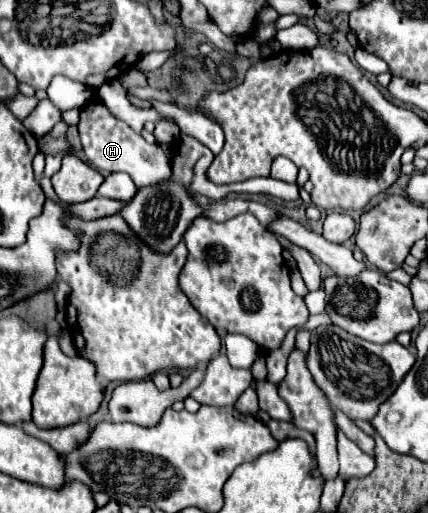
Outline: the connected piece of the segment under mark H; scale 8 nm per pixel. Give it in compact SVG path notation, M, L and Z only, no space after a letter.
M99 96L91 98L79 114L79 138L83 144L83 152L87 162L99 172L127 172L137 186L147 186L153 182L167 180L171 176L171 166L163 148L157 144L145 142L145 138L133 132L123 120L119 120L111 110L103 104Z

